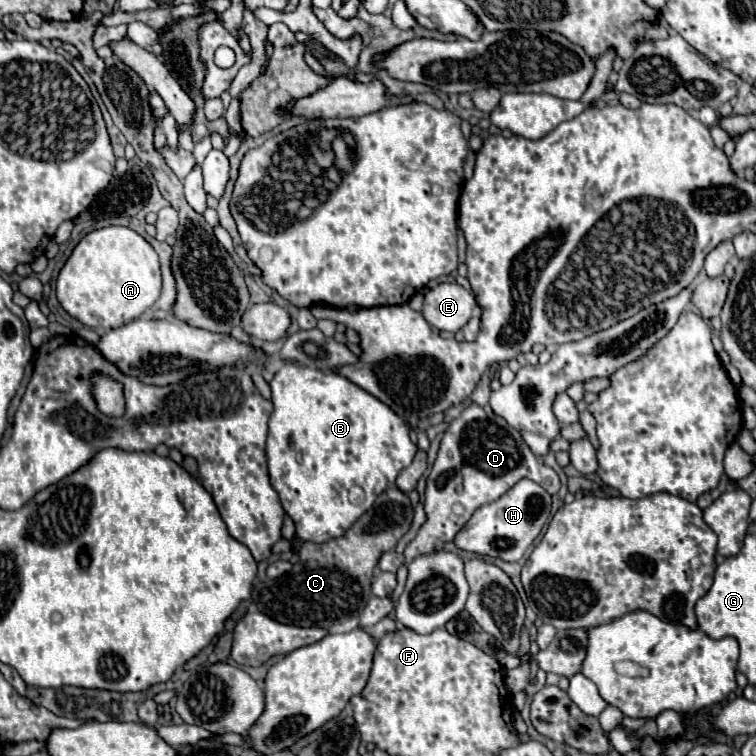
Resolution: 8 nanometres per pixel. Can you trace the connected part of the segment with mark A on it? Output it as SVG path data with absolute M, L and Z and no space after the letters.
M104 227L88 233L72 251L56 281L60 305L92 329L118 329L150 309L162 289L160 261L152 245L128 227Z

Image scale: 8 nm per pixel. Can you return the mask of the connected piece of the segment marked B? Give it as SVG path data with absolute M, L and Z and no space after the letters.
M284 363L270 381L270 389L274 403L266 439L270 483L278 491L284 511L292 517L298 539L314 543L336 539L344 535L354 521L368 511L368 507L372 507L382 491L394 485L398 473L412 463L418 447L410 441L410 429L400 415L338 373Z

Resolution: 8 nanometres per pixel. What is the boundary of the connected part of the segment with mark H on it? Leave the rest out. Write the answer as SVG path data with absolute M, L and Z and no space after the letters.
M522 479L500 499L480 507L456 535L454 543L456 547L468 549L472 553L500 557L504 561L518 561L522 559L526 549L534 543L534 539L540 535L544 523L550 517L550 507L552 507L550 495L538 483Z

